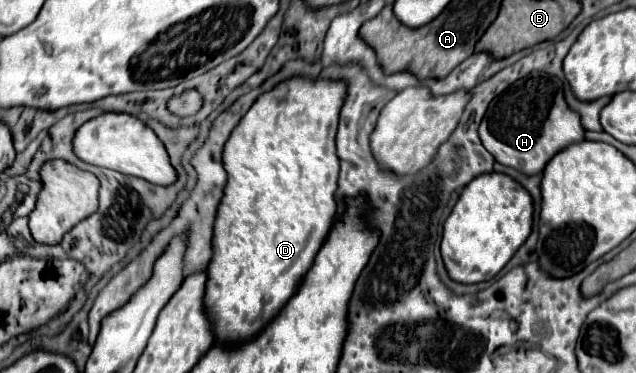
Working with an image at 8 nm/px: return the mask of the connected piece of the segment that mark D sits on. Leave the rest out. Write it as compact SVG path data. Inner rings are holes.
M296 76L296 78L284 80L284 82L276 84L272 90L268 90L256 98L252 108L246 112L244 120L240 120L240 124L232 130L232 136L224 144L224 170L228 172L228 182L226 182L224 198L222 198L222 204L220 204L218 216L216 216L214 240L212 240L214 256L208 264L208 282L206 282L206 298L204 298L206 310L214 322L216 342L224 342L224 344L236 342L238 344L238 342L246 342L246 340L254 338L278 314L278 310L284 306L284 300L288 300L298 290L302 276L312 266L316 252L320 250L324 238L328 236L328 232L332 228L332 218L336 216L336 196L334 194L338 188L336 182L338 182L338 170L340 170L334 138L336 138L336 128L338 128L338 114L344 104L344 98L346 98L346 86L348 84L344 84L344 80L326 80L326 78L312 80L312 78Z

